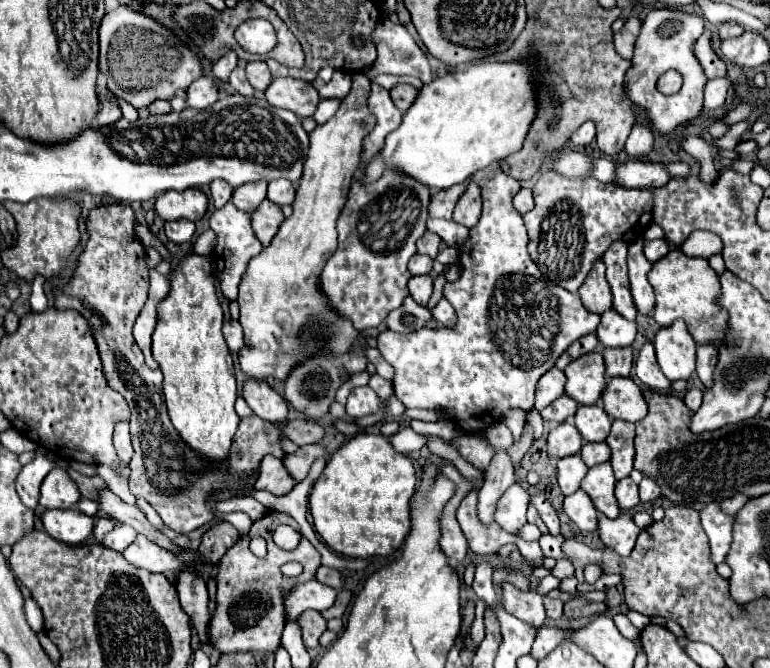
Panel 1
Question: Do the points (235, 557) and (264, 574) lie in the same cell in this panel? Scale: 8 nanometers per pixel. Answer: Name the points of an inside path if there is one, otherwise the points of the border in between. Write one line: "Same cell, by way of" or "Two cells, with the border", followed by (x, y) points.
Same cell, by way of (245, 567)

